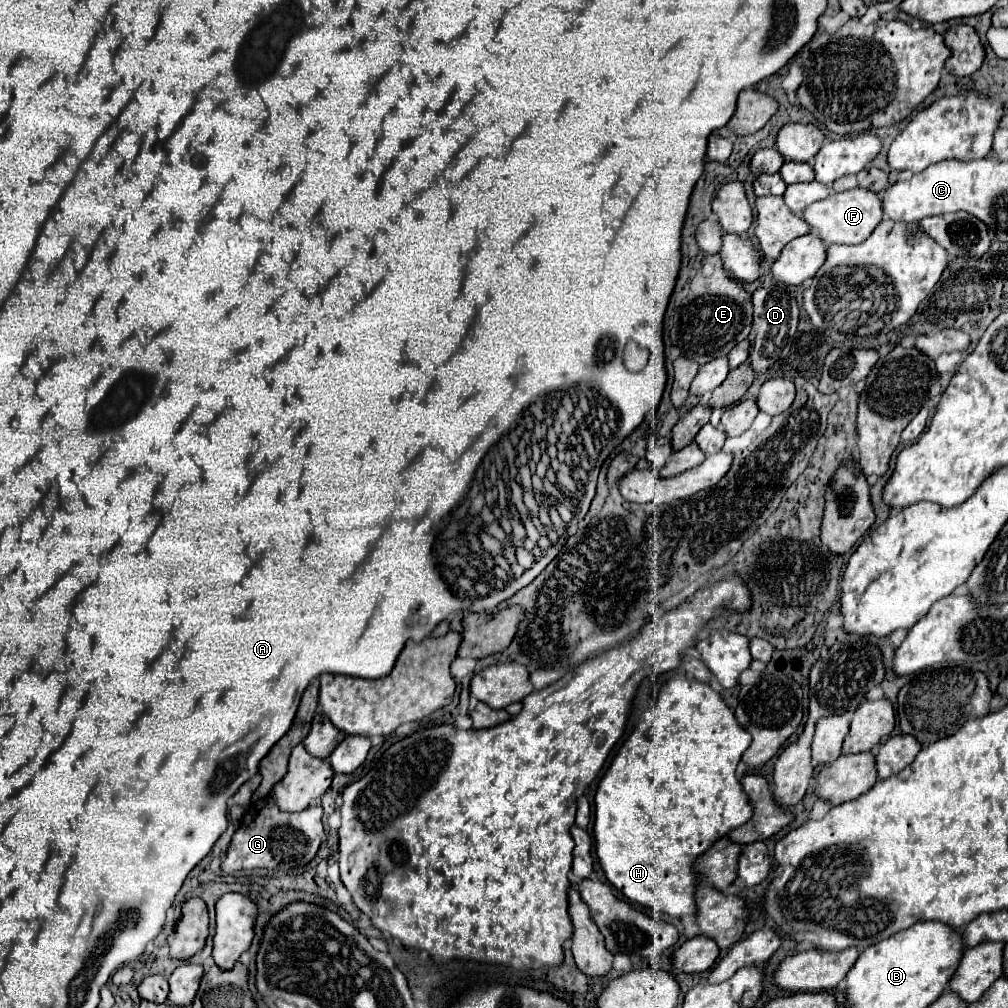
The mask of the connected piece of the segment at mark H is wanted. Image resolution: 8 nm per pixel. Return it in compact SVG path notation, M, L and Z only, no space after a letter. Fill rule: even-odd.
M674 675L674 677L664 681L664 685L660 687L654 703L650 705L650 709L644 709L640 713L640 719L636 721L634 731L628 735L628 739L622 743L620 751L612 759L608 771L604 773L604 777L598 783L596 797L594 797L594 805L596 805L596 811L594 811L596 855L598 855L600 867L606 873L608 881L618 891L622 891L624 897L628 897L630 901L640 903L640 905L644 905L648 909L664 911L664 913L668 913L672 917L682 917L682 915L694 915L696 913L696 907L694 907L694 883L696 883L696 877L694 877L694 871L692 871L694 859L700 853L704 853L716 839L720 839L728 831L744 825L748 821L748 817L752 815L752 807L750 807L748 795L744 793L742 785L738 783L738 779L734 775L736 767L738 767L738 761L740 761L742 753L748 749L748 745L750 745L750 735L746 733L746 729L742 729L738 725L738 721L734 717L734 711L724 703L722 695L718 691L714 691L708 683L702 683L702 681L696 681L696 679L688 679L684 675Z

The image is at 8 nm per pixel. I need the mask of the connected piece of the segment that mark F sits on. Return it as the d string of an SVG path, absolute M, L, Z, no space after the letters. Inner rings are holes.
M856 187L850 191L842 191L842 193L830 193L826 199L820 199L808 205L802 217L826 245L832 245L832 243L856 245L870 237L870 233L882 221L884 213L880 207L880 197L876 193Z

